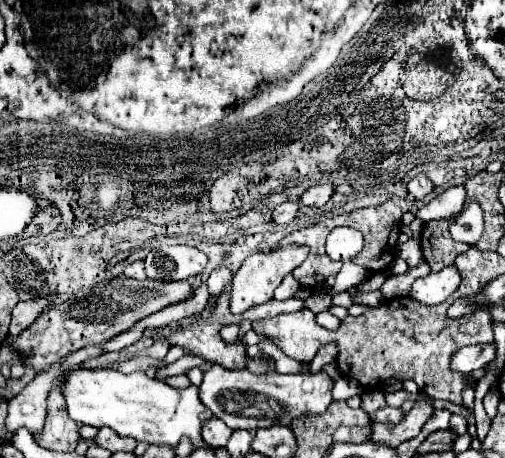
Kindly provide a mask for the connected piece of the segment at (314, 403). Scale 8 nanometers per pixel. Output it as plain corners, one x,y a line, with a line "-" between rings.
211,366
203,374
203,382
199,386
201,402
213,412
215,418
223,420
231,430
259,430
275,424
289,426
291,420
303,416
319,416
323,414
331,398
333,382
325,372
317,374
261,374
255,376
247,370
227,370
223,366

